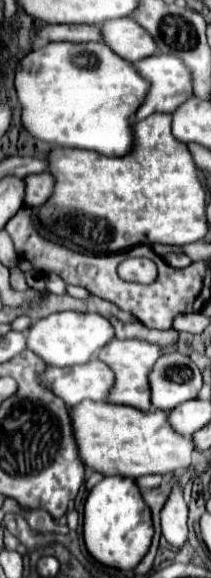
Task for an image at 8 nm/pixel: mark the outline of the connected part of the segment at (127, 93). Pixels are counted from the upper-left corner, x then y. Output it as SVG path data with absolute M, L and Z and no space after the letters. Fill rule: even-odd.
M104 41L38 43L16 69L16 93L22 103L22 125L30 135L60 147L94 149L124 157L134 149L132 117L146 99L150 83L134 65L116 55Z

